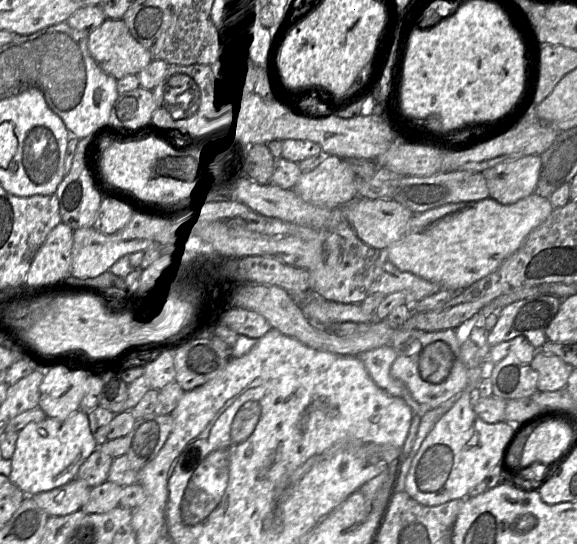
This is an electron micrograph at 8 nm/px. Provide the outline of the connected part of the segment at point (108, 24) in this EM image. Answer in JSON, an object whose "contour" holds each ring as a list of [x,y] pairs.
{"contour":[[[107,17],[103,23],[90,32],[88,49],[101,69],[117,79],[140,73],[154,59],[154,53],[149,46],[134,36],[123,18]]]}

